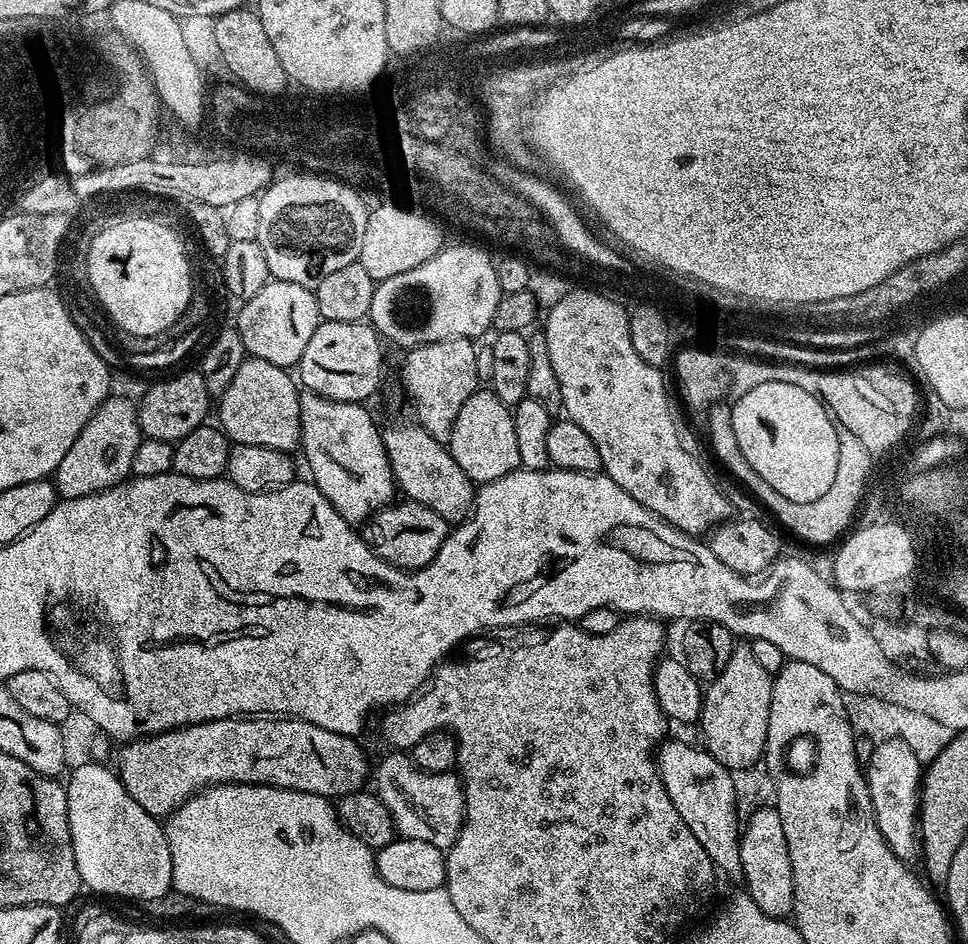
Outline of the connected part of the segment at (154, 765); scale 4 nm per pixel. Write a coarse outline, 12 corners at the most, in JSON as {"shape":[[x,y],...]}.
{"shape":[[291,718],[127,741],[118,775],[164,818],[217,784],[339,798],[369,779],[350,736]]}

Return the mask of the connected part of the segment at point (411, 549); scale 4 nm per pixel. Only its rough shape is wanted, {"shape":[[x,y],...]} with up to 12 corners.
{"shape":[[410,499],[373,512],[362,535],[393,568],[424,568],[450,525]]}

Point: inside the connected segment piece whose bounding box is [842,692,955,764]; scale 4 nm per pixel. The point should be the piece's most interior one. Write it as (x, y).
(872, 719)

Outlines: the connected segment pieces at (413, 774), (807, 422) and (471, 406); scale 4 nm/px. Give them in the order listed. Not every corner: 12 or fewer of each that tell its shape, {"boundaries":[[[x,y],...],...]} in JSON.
{"boundaries":[[[392,750],[374,793],[406,840],[449,849],[464,825],[455,771]],[[803,383],[731,405],[754,474],[814,502],[838,470],[836,424]],[[462,402],[446,447],[473,485],[521,467],[513,409]]]}

